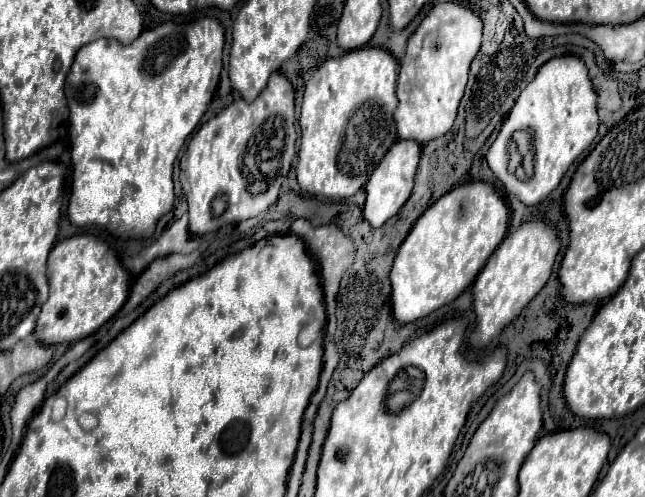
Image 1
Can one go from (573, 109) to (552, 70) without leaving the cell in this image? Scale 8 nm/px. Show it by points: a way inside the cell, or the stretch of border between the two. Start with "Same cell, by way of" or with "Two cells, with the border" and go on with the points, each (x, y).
Same cell, by way of (585, 85)

